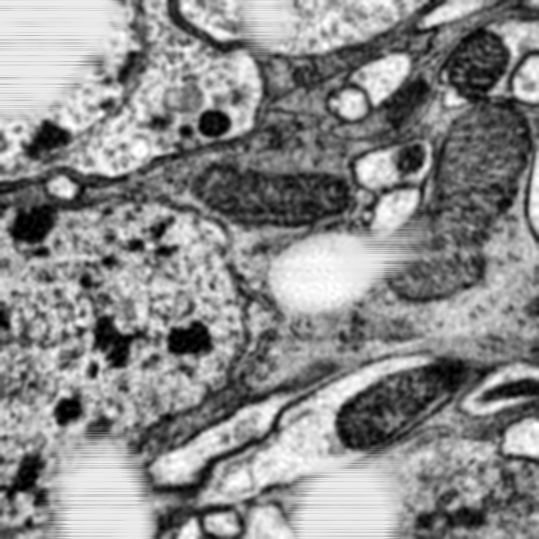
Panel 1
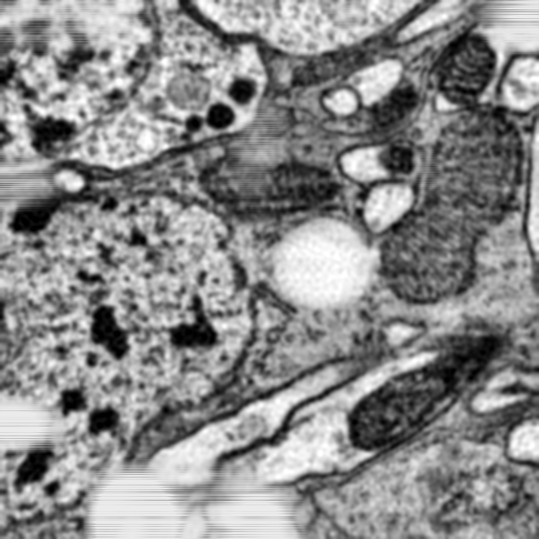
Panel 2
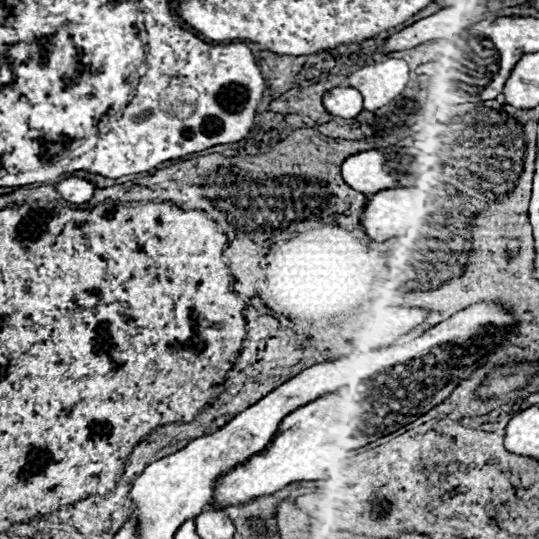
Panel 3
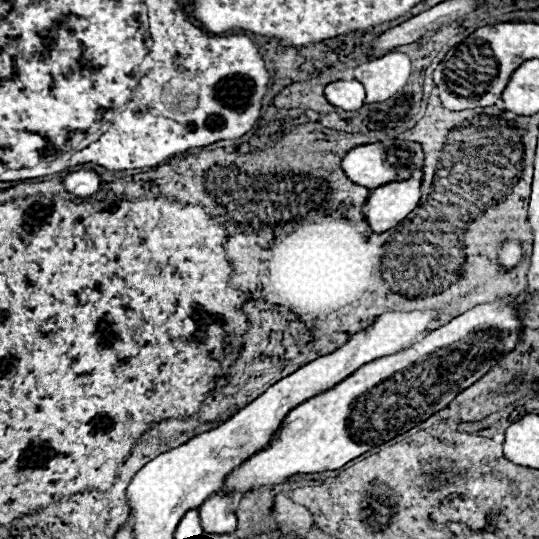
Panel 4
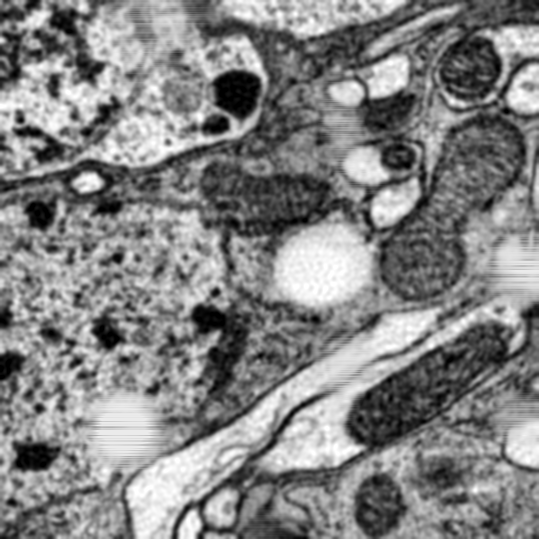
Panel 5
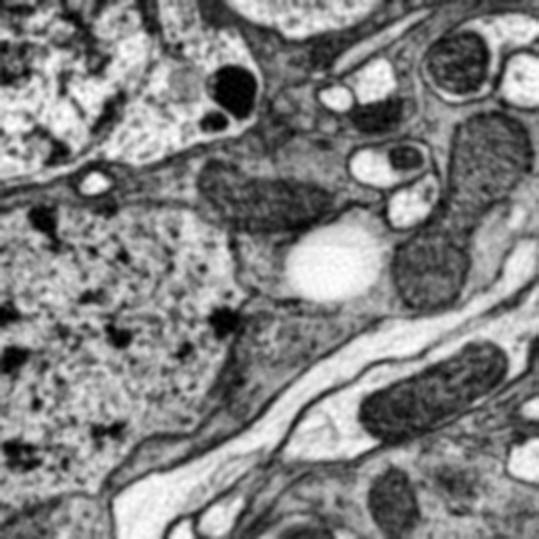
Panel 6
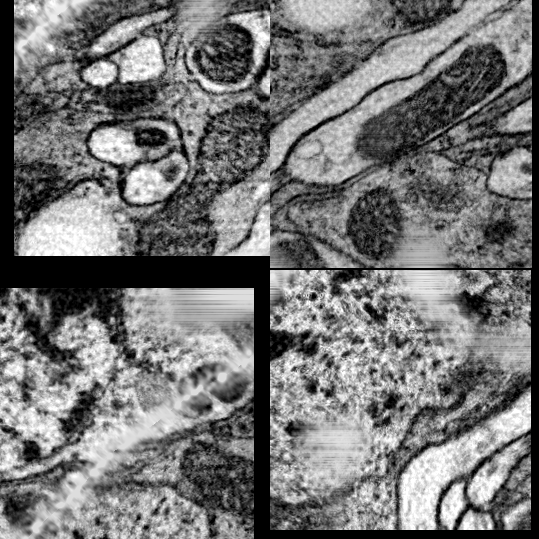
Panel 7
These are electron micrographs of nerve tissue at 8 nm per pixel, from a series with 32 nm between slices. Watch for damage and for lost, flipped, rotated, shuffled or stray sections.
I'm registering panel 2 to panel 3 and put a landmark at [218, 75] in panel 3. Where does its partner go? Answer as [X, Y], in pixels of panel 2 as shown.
[231, 68]

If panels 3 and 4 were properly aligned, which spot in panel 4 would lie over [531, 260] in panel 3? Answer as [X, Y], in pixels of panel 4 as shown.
[530, 266]

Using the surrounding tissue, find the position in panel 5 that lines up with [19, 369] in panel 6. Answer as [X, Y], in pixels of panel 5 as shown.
[18, 375]

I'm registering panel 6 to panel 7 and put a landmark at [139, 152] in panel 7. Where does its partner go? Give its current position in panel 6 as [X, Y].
[396, 173]

